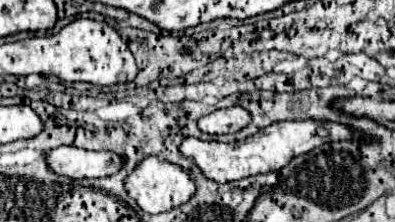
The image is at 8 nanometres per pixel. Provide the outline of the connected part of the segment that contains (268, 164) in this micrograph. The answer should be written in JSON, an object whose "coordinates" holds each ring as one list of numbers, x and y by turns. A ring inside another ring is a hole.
{"coordinates":[[300,119,300,121,272,123,266,129,260,129,260,133,246,137,242,141,234,141,234,143,218,143,218,141,206,143,196,137,186,137,180,145,180,153,184,157,192,159,208,179,212,179,216,183,228,183,228,181,244,179,244,177,258,175,258,173,280,171,294,157,308,153,314,147,326,143,330,139,330,135,332,135,332,141,362,137,358,131,352,131,352,129,336,125,336,123,320,123,320,121,312,121,312,119,304,119,304,121]]}

